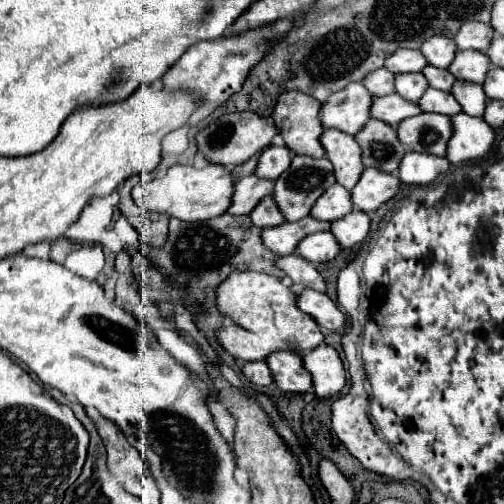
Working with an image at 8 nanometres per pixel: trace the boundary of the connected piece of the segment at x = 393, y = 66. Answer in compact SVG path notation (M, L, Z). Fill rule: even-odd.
M397 49L393 55L385 59L385 69L397 73L411 73L411 71L421 71L425 67L425 57L417 49Z

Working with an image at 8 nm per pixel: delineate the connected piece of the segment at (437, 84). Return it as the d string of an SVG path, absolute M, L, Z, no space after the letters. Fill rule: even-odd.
M427 65L427 67L423 69L423 75L425 75L429 87L439 89L439 91L449 91L451 83L455 83L453 75L449 75L447 69L437 69L437 67L429 67L429 65Z

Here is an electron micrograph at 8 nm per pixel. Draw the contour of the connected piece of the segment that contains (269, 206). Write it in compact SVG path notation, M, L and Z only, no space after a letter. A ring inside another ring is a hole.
M267 195L267 197L263 197L263 199L259 201L259 205L251 211L249 219L251 219L253 225L257 225L257 227L261 227L261 229L285 223L285 219L281 219L281 215L279 215L279 211L277 211L277 205L273 203L273 197L271 197L271 195Z

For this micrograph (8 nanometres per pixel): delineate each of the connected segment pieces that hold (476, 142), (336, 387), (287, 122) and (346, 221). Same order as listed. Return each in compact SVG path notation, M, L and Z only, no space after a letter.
M465 113L453 115L451 127L453 135L447 143L447 155L445 155L449 163L461 163L483 157L493 145L495 131L481 117L471 117Z
M321 343L319 347L301 353L303 367L311 373L313 389L319 399L331 397L345 387L345 369L339 353L331 347Z
M285 91L279 95L271 119L287 149L291 149L295 155L309 155L315 159L325 155L325 149L319 143L323 131L319 111L321 103L305 93Z
M351 211L343 219L333 221L329 231L333 233L333 237L337 239L337 243L343 249L349 249L349 247L361 243L367 237L367 231L369 231L369 215L365 215L363 211Z

